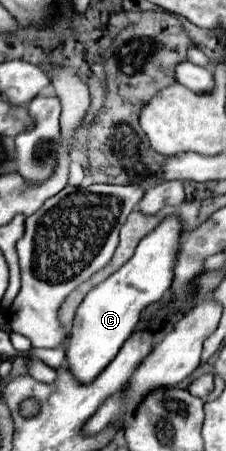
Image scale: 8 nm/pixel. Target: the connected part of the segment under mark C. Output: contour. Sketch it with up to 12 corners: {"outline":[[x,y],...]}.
{"outline":[[164,218],[78,306],[68,370],[92,382],[168,294],[182,222]]}

